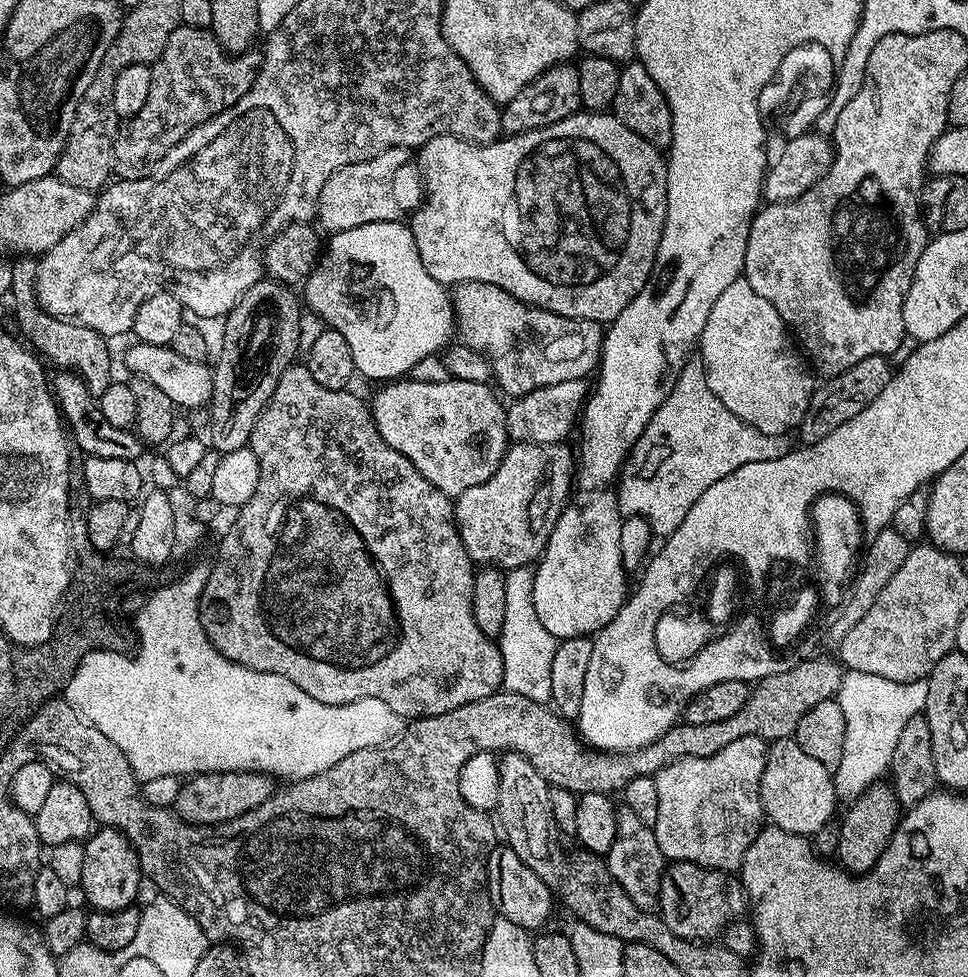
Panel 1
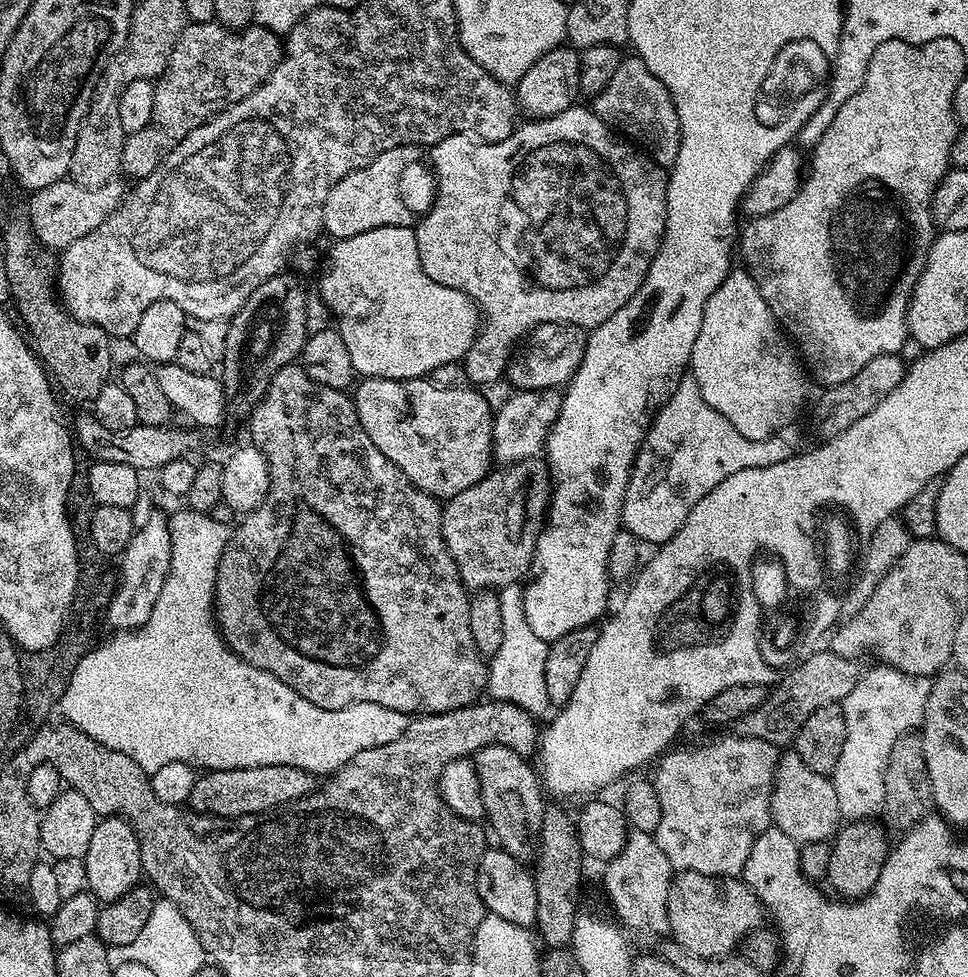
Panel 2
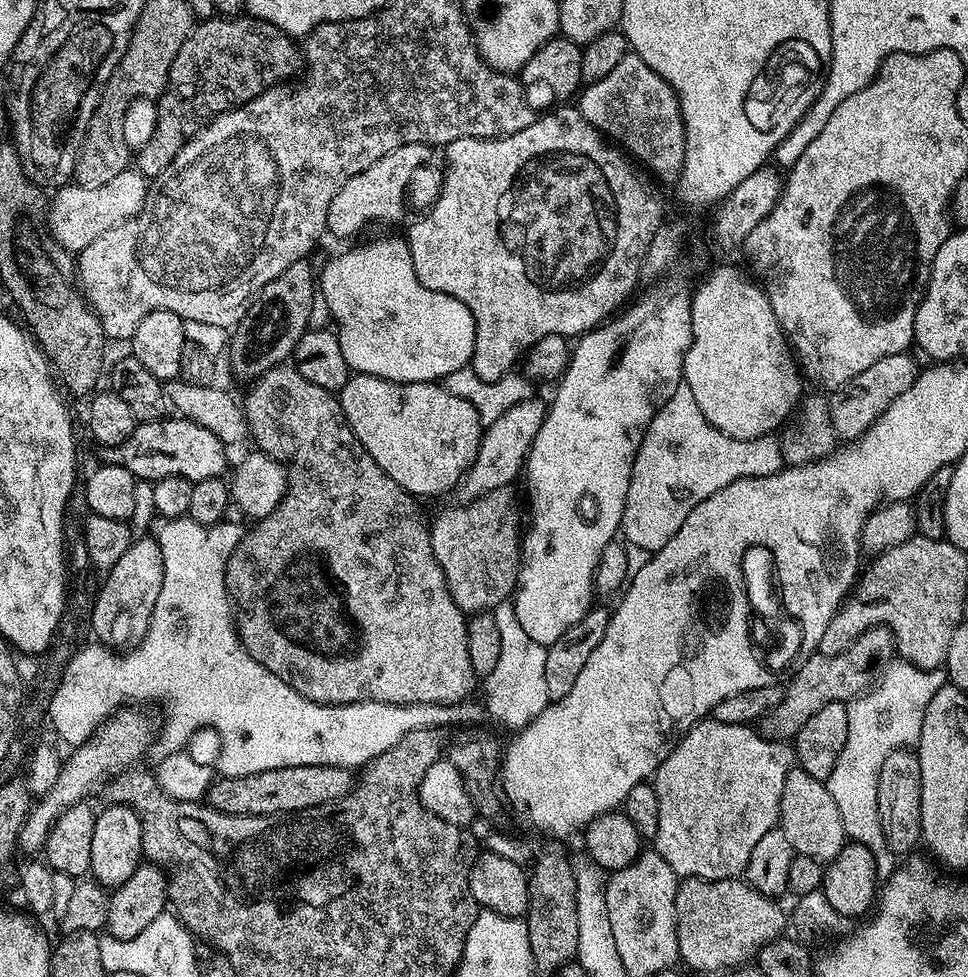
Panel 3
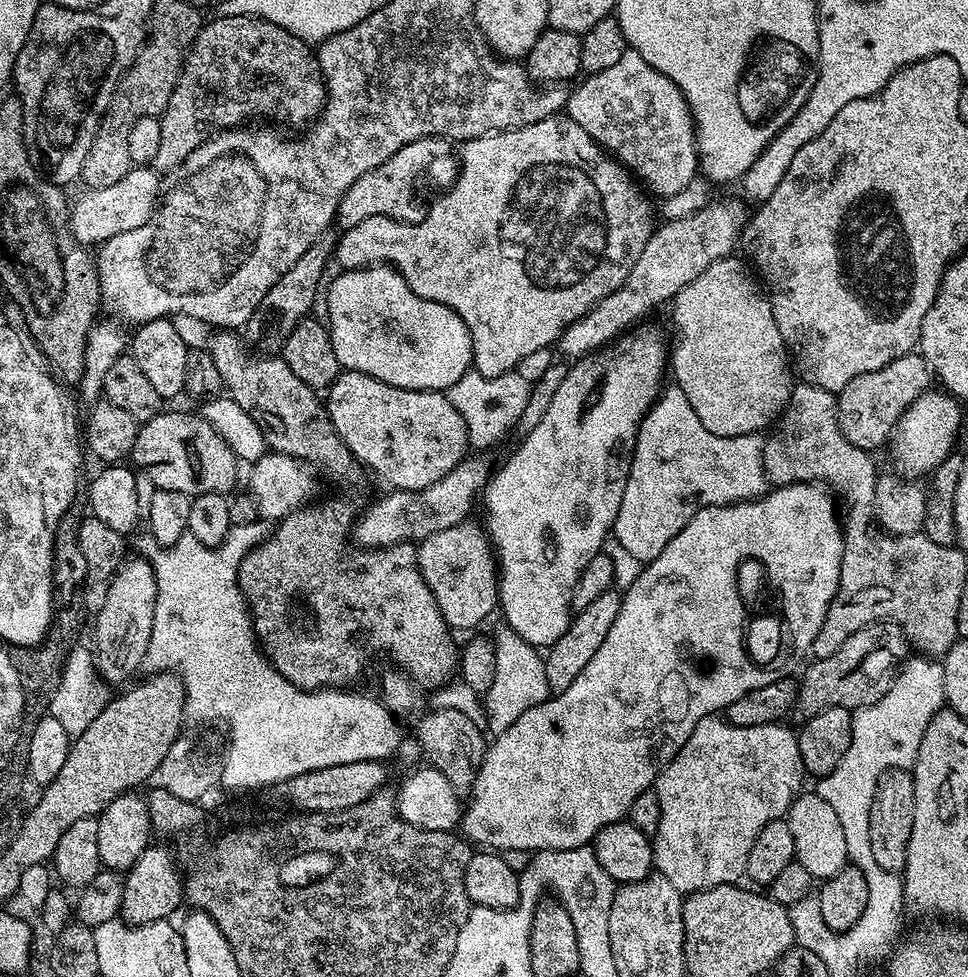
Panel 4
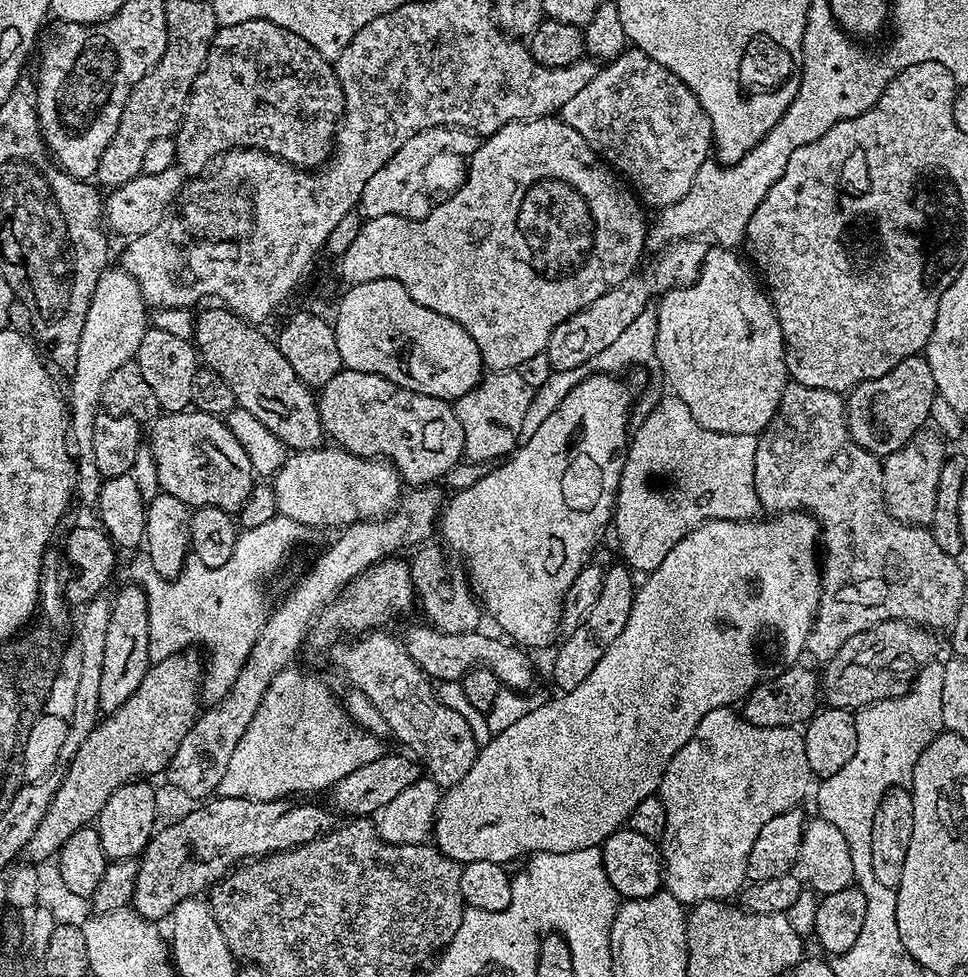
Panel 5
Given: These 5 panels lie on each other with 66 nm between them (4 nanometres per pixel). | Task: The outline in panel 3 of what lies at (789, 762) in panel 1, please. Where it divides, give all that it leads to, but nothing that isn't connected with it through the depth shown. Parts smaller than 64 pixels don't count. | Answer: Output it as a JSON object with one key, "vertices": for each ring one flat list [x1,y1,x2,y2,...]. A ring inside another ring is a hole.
{"vertices":[[799,766,793,767,782,790,779,827,786,834,793,853,810,856,821,862,834,859,846,843,842,814,838,814,838,806,827,783,806,774]]}

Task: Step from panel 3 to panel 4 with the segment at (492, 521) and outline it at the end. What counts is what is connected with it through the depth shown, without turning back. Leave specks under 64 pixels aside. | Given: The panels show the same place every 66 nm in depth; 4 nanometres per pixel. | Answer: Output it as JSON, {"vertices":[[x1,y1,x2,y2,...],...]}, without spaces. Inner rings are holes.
{"vertices":[[461,522,446,530,438,530,419,541,418,563,425,582,453,630,476,628,498,608,500,582,498,561,485,529,476,524]]}

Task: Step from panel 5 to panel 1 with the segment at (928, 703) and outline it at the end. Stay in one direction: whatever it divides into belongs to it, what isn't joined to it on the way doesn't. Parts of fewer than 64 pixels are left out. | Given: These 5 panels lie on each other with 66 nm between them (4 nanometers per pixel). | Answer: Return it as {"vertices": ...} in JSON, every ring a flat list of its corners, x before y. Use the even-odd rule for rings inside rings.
{"vertices":[[845,671,840,689,836,691,835,700,842,706,842,715,846,717,846,742,842,746,842,762,832,772,832,781,836,787,837,801,849,799,848,792,859,794,881,779,889,771,894,758,894,746,898,746,898,737,910,718,921,715,926,706,927,679,906,682,890,682,890,678,878,678,878,674,862,674]]}

